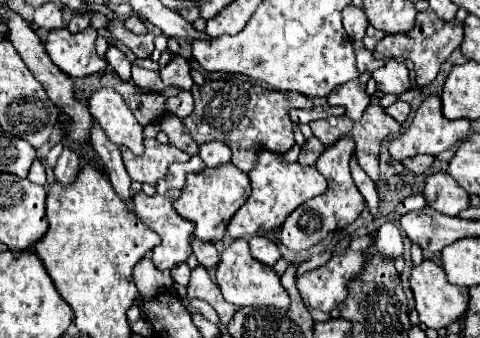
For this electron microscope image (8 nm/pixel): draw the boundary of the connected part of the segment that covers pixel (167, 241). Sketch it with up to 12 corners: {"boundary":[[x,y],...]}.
{"boundary":[[132,196],[134,210],[162,238],[152,250],[158,270],[192,254],[192,222],[172,196]]}

